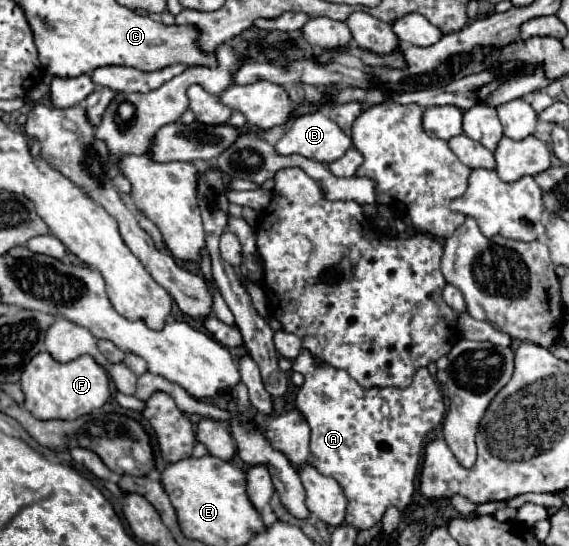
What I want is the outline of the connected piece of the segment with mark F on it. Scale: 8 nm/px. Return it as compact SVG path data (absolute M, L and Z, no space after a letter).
M40 352L26 364L20 384L24 392L24 408L38 420L76 420L78 416L90 414L92 410L104 406L110 398L108 374L88 354L62 364L56 362L48 352Z

